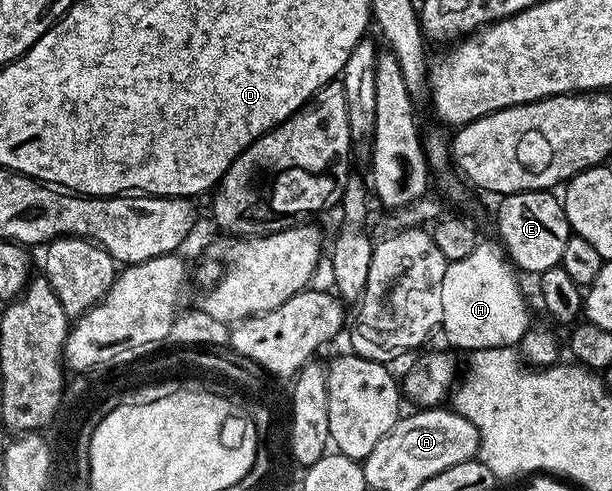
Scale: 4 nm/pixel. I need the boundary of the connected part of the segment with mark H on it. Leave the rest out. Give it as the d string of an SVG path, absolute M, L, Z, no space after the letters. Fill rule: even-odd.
M479 242L476 250L468 254L468 258L451 260L444 274L443 304L444 314L441 331L446 331L446 340L451 349L466 348L467 353L478 352L481 348L508 348L517 345L524 338L526 329L531 327L532 313L526 305L522 293L522 284L517 280L511 261L504 255L497 243Z

